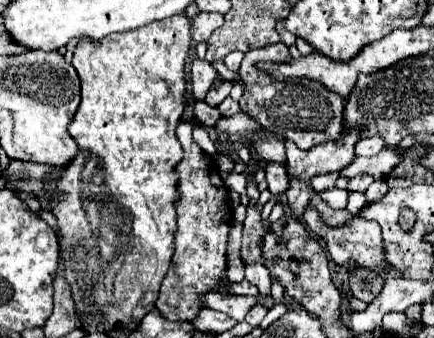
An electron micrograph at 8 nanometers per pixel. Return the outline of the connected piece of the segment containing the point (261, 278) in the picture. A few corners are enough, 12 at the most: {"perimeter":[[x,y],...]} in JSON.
{"perimeter":[[260,264],[246,266],[246,280],[270,296],[270,274]]}

